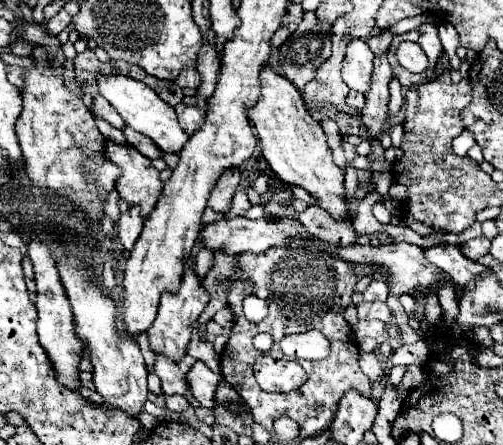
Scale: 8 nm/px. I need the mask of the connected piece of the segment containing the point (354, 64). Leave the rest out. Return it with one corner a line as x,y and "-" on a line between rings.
352,40
342,62
342,80
348,84
348,88
364,96
368,94
372,82
372,62
374,52
368,48
368,44
364,40

